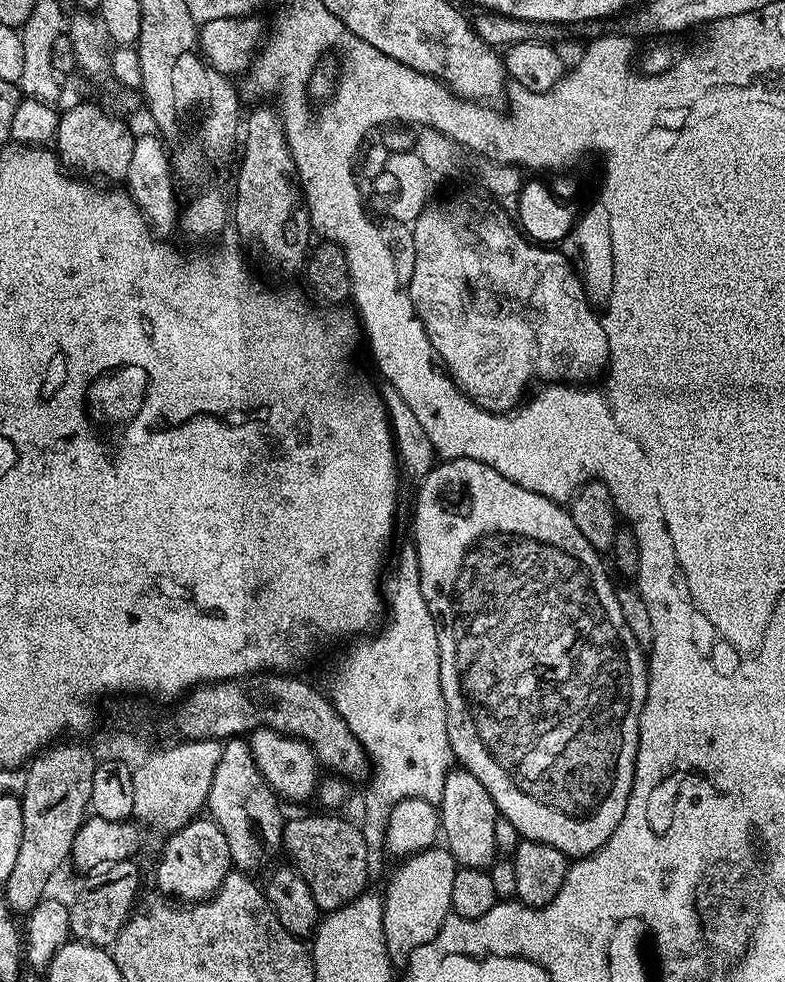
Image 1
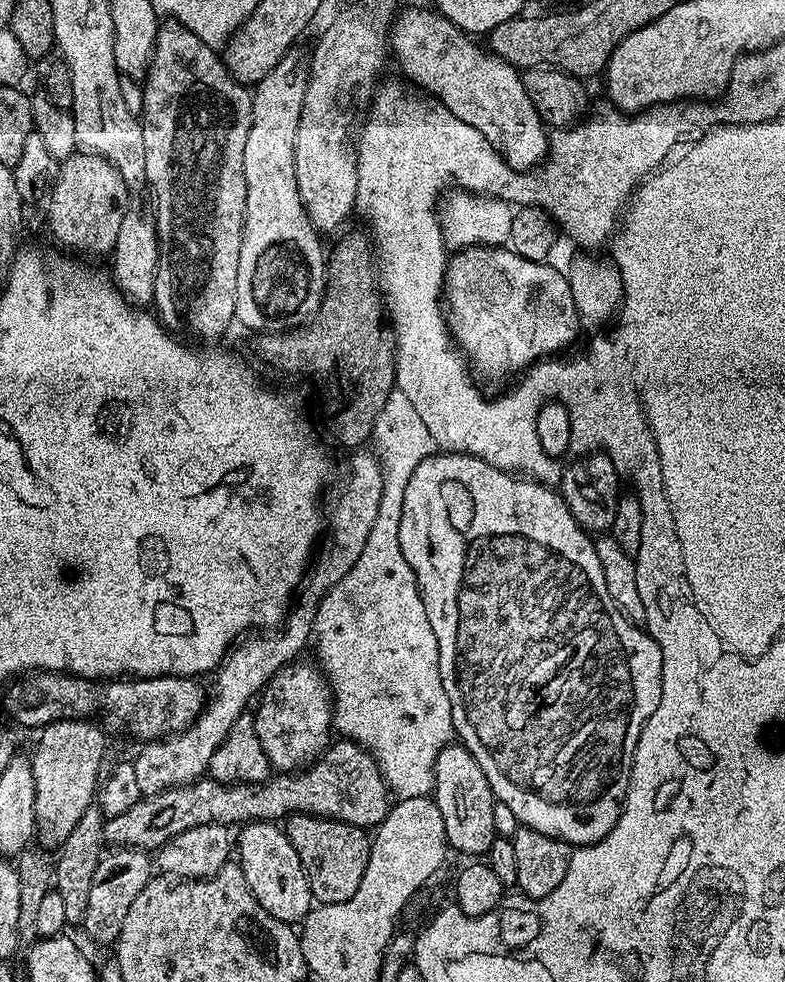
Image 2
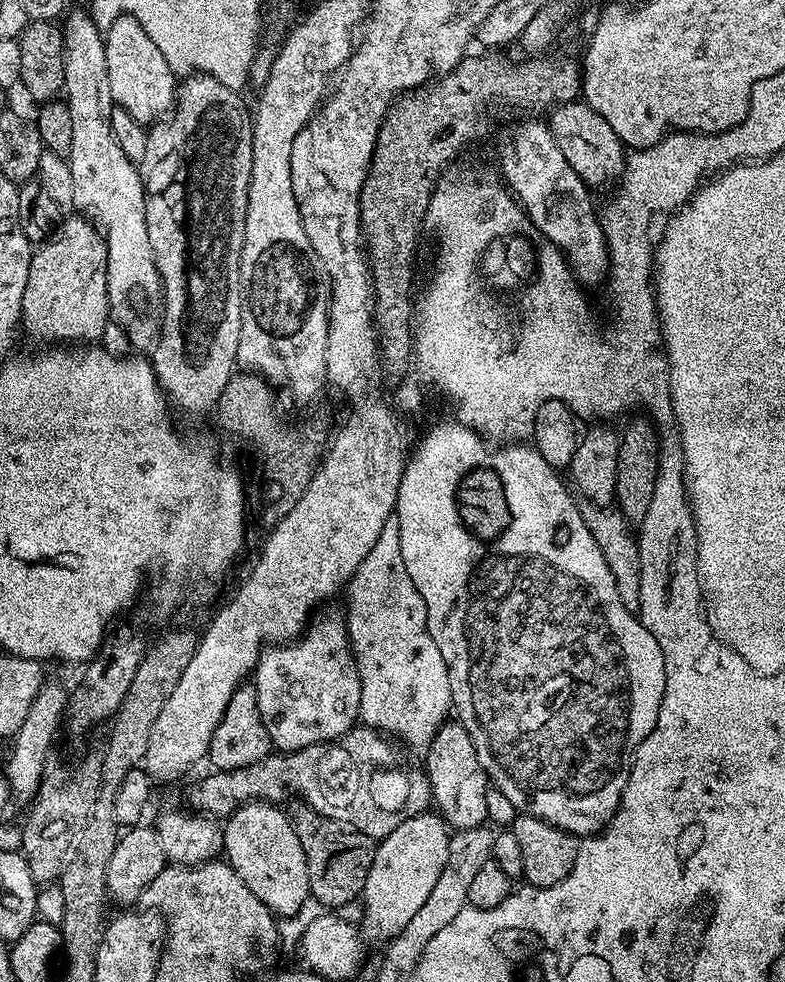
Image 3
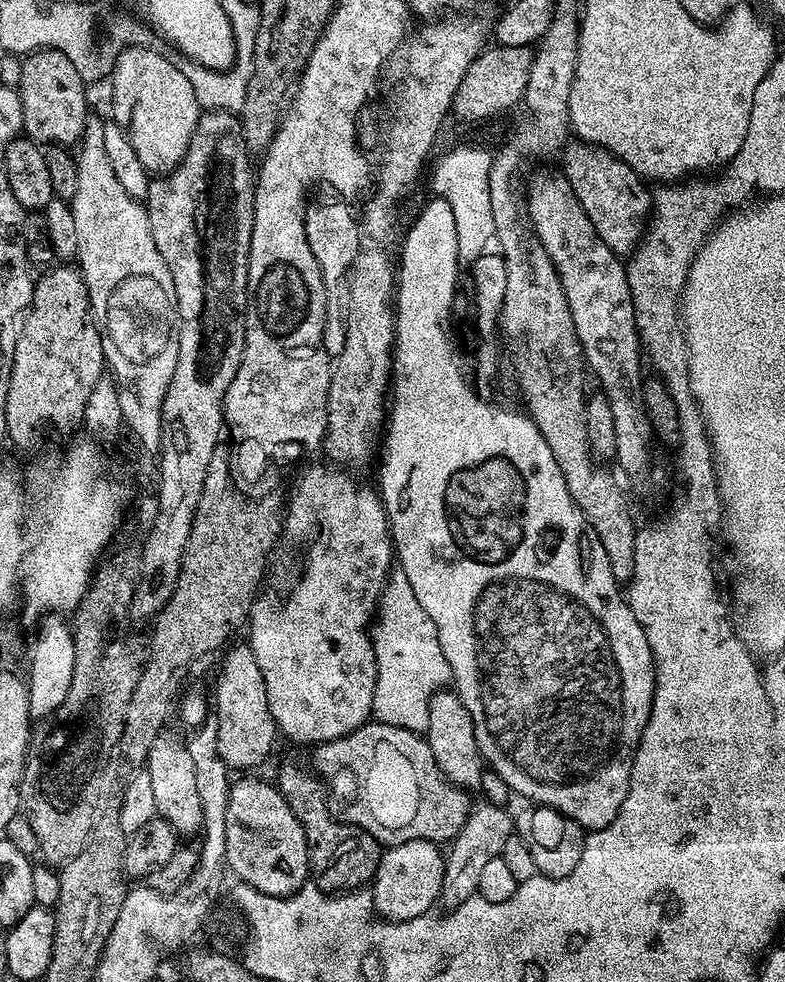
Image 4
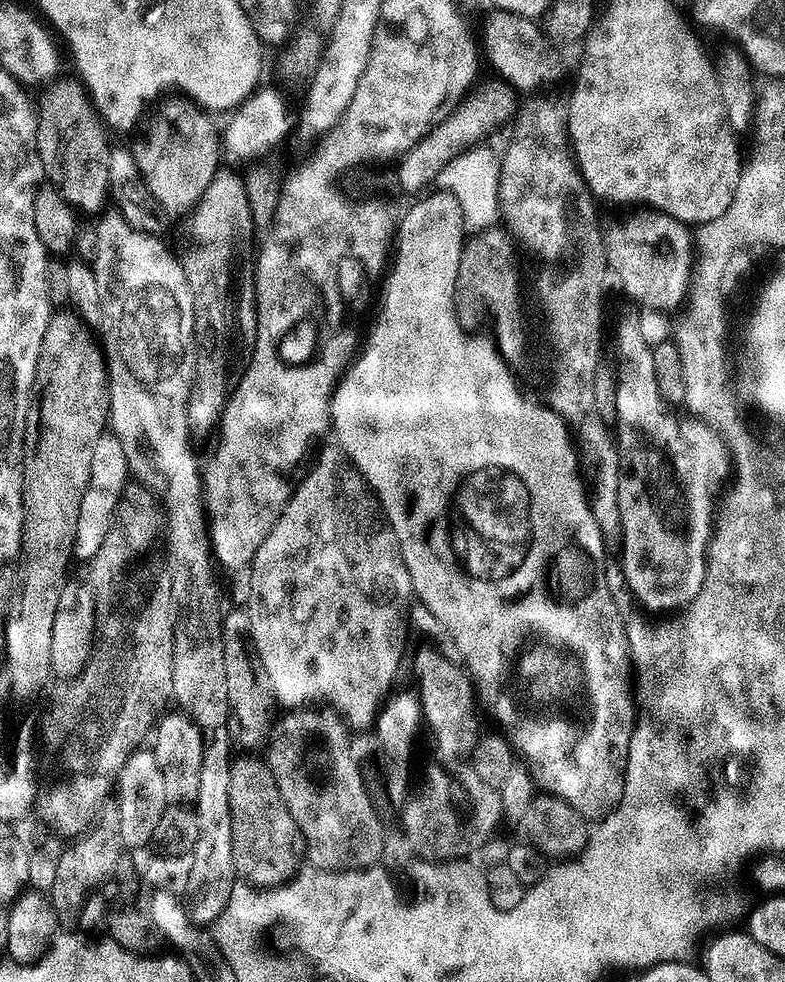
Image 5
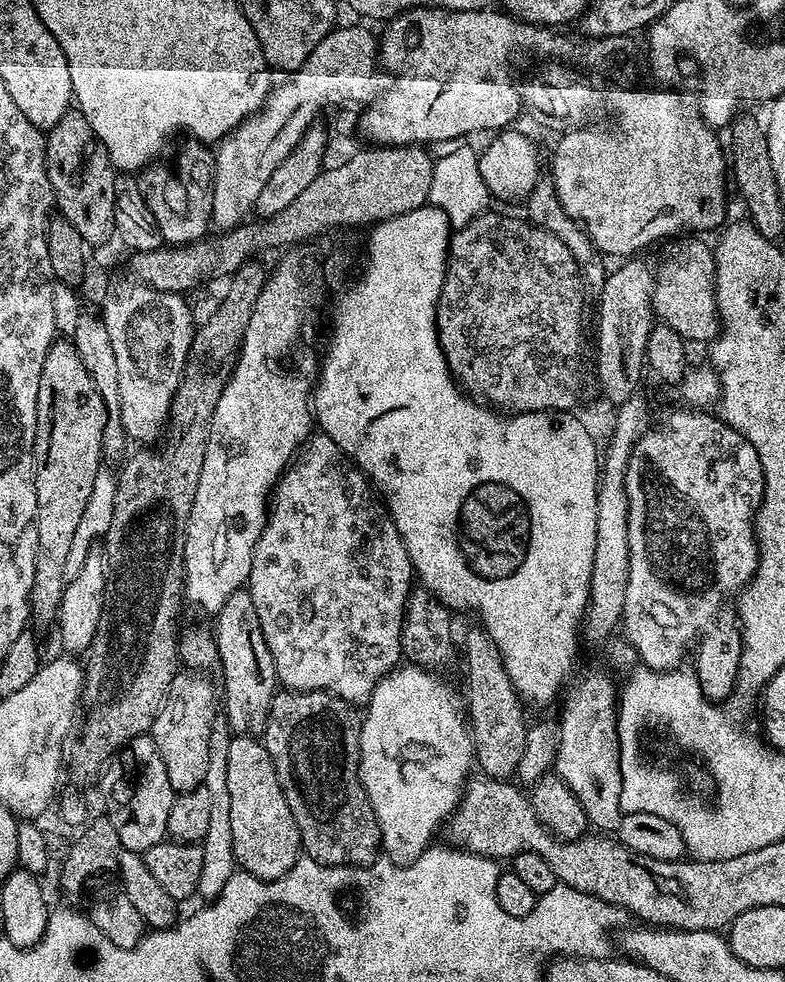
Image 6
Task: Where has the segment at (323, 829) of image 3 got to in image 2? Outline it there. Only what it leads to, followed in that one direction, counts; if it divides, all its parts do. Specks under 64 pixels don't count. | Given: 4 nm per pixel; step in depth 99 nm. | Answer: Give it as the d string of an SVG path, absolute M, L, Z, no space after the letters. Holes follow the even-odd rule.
M297 814L287 817L286 831L294 850L298 850L313 901L337 904L354 898L354 890L358 890L362 874L366 874L366 862L370 858L372 841L365 829L341 820L327 820L324 816Z

